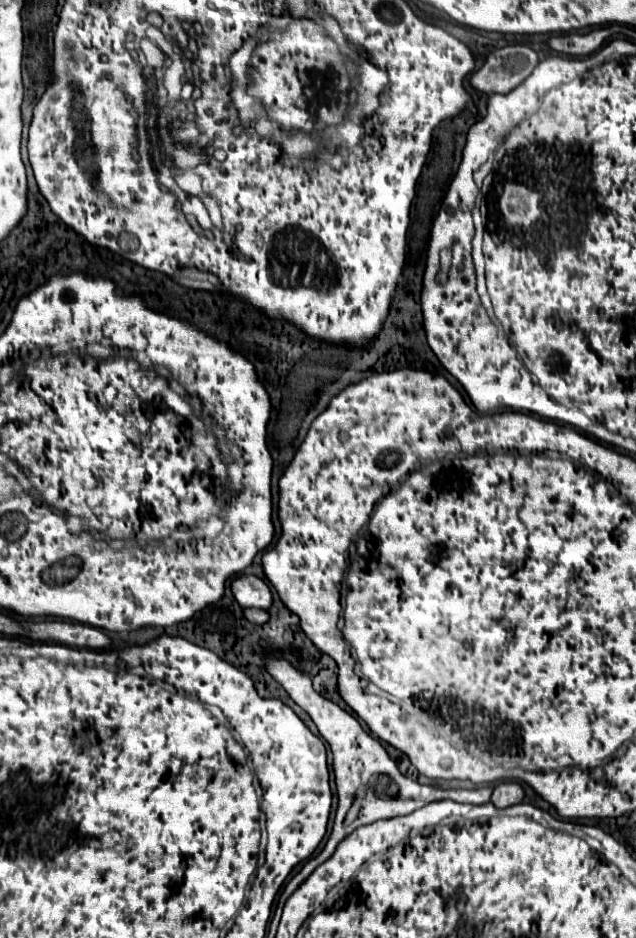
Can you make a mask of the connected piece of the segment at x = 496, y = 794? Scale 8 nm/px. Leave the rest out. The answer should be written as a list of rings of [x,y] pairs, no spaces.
[[[499,782],[495,788],[493,788],[493,796],[491,796],[491,802],[497,806],[497,808],[507,808],[507,806],[513,806],[513,804],[519,804],[523,800],[525,792],[521,788],[519,782]]]

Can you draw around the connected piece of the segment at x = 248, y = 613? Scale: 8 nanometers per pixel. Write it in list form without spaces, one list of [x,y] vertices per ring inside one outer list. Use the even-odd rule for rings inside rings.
[[[247,608],[243,610],[245,612],[245,618],[253,624],[267,624],[269,622],[269,614],[265,610],[259,610],[259,608]]]

